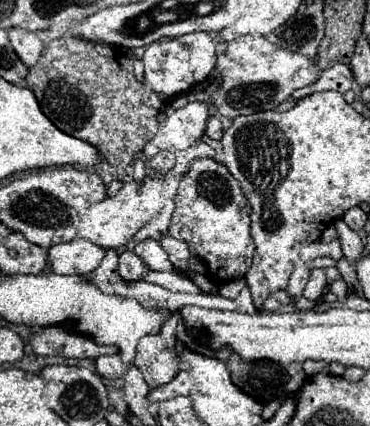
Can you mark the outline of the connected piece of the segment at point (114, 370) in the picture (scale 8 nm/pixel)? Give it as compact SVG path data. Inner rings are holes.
M99 355L95 357L95 371L103 377L103 379L117 379L125 373L127 365L123 363L123 359L119 355Z

